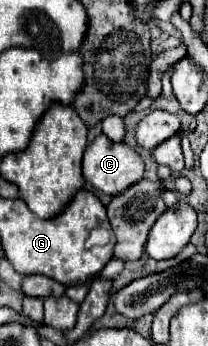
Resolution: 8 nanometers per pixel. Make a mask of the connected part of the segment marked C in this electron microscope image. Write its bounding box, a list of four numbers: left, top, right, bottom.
[82,135,144,197]

